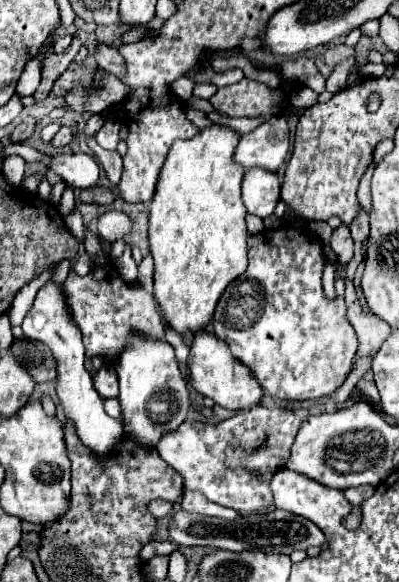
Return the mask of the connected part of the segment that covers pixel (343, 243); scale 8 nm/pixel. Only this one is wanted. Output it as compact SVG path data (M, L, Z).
M340 224L338 228L334 228L334 232L332 232L332 240L330 240L330 246L332 246L332 250L336 252L338 262L346 266L346 264L350 262L350 258L352 258L352 252L354 252L354 242L352 242L352 236L350 236L350 230L348 230L348 224Z

